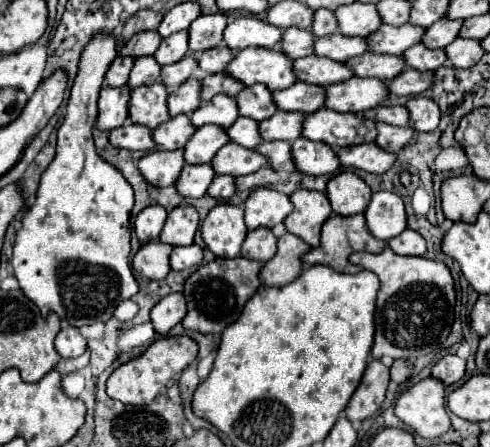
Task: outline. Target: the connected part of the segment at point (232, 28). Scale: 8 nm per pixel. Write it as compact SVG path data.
M245 16L229 22L225 30L225 44L239 52L249 46L259 46L259 48L275 48L283 38L283 30L259 20L255 16Z

